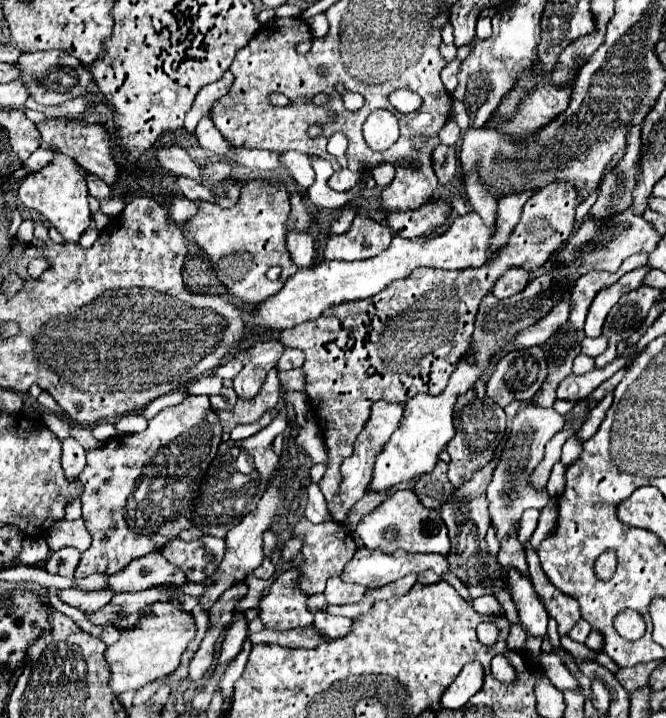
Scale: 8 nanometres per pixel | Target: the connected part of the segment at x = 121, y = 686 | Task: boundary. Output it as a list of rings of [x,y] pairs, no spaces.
[[[155,602],[147,606],[141,612],[135,628],[121,630],[119,640],[107,646],[105,650],[105,660],[109,662],[111,670],[109,678],[111,690],[119,696],[128,690],[140,689],[163,674],[171,674],[179,666],[181,654],[185,652],[193,636],[195,636],[195,624],[191,614],[177,610],[169,602]]]

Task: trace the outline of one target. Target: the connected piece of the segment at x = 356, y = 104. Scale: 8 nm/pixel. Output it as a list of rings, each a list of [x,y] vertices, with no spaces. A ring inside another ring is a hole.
[[[341,84],[336,86],[336,90],[342,95],[343,104],[345,104],[347,110],[355,112],[355,110],[359,110],[359,108],[363,106],[363,96],[361,96],[361,94],[346,91]]]

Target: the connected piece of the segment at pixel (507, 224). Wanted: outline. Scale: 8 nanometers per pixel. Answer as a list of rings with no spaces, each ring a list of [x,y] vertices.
[[[539,190],[513,192],[513,194],[507,194],[507,196],[501,196],[499,198],[495,230],[493,230],[493,236],[489,240],[489,258],[495,258],[497,256],[497,250],[501,250],[501,246],[505,246],[505,242],[509,242],[509,234],[513,232],[513,226],[517,226],[517,222],[521,218],[523,204],[535,192],[539,192]]]

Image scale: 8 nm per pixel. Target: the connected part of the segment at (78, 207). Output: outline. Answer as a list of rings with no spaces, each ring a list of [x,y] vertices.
[[[53,152],[55,158],[43,170],[27,176],[19,186],[19,200],[25,208],[37,210],[67,242],[79,242],[81,234],[91,226],[91,212],[87,204],[87,184],[83,168],[69,156]]]

